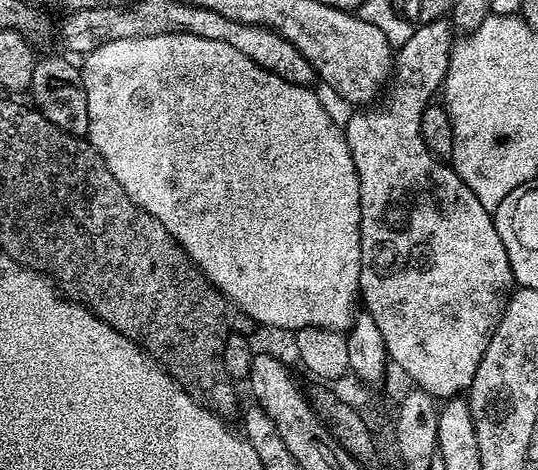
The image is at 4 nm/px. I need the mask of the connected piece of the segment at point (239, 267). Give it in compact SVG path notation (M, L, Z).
M165 33L164 35L152 35L151 37L121 37L115 41L104 43L100 47L96 47L91 53L85 54L83 61L86 62L83 64L81 63L80 70L82 73L84 94L87 96L88 101L88 129L86 137L90 145L96 147L96 151L104 159L104 163L108 163L108 171L112 171L112 175L116 175L116 179L120 183L120 187L124 187L128 199L132 199L132 203L137 205L138 208L148 211L148 215L160 219L160 223L164 223L164 231L170 230L170 217L174 217L174 213L170 213L170 201L174 201L174 189L178 189L178 205L302 205L302 237L176 238L178 246L190 256L191 262L193 262L197 269L199 269L199 271L202 272L202 274L212 282L227 299L229 299L229 301L233 301L242 312L250 316L259 326L271 325L274 329L290 329L289 331L297 331L304 327L324 327L325 329L336 329L339 331L349 330L354 321L356 310L360 305L360 290L358 288L360 267L362 266L362 252L360 251L360 183L356 175L356 167L352 163L352 151L345 143L339 144L338 157L326 157L326 149L322 146L322 123L324 124L324 114L315 90L305 85L288 83L288 79L280 79L280 75L276 75L272 71L260 67L252 59L248 59L248 55L243 55L241 51L236 51L236 47L232 47L227 41L204 39L200 35L192 35L191 33Z

